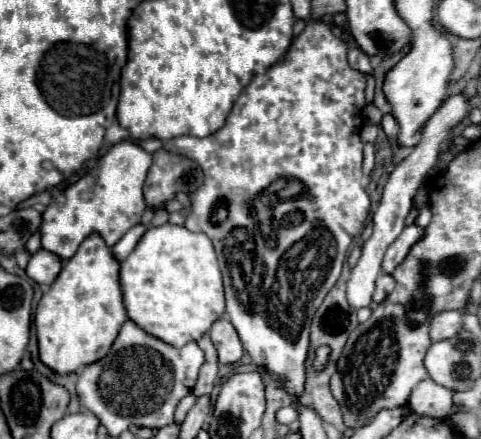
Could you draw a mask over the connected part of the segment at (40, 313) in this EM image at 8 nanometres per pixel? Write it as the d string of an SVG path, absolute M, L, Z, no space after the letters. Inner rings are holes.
M89 235L77 253L63 263L61 273L37 305L35 327L39 359L57 375L75 373L85 365L101 361L109 353L125 321L127 313L119 287L119 263L99 235Z

